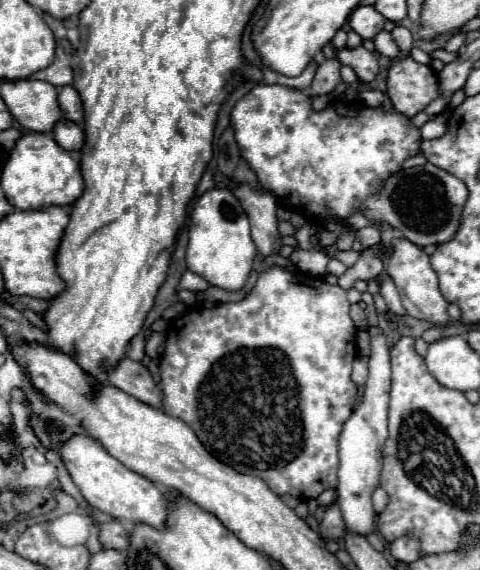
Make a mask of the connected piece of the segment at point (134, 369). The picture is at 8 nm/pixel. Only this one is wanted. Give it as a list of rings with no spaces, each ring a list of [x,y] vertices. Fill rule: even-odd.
[[[123,358],[117,368],[109,370],[107,378],[109,378],[111,386],[123,390],[125,394],[129,394],[153,408],[163,408],[163,392],[153,382],[149,370],[141,362]]]

